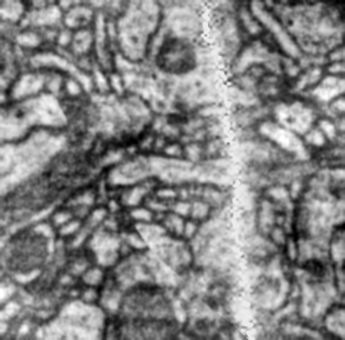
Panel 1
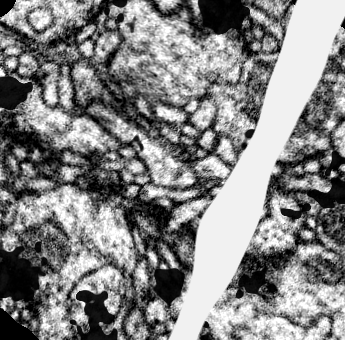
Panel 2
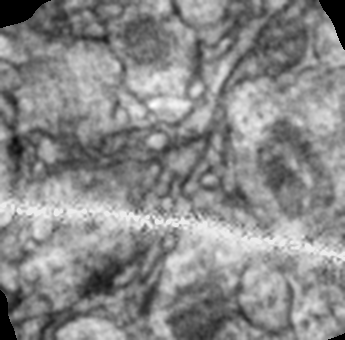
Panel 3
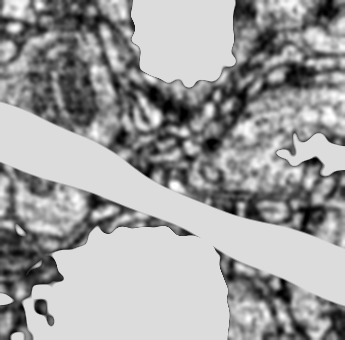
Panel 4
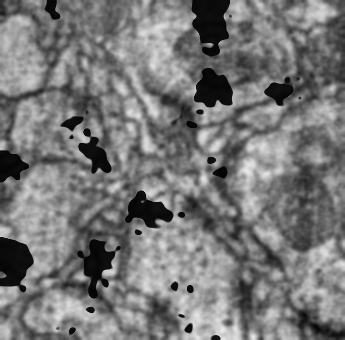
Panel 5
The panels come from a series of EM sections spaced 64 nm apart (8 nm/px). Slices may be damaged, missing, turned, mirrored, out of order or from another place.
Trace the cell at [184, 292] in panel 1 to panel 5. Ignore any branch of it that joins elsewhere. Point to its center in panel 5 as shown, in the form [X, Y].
[54, 124]

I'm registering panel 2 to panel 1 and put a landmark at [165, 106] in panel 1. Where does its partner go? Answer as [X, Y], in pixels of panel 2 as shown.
[112, 210]

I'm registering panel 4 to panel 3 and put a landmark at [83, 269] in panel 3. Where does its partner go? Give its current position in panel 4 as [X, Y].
[309, 97]

